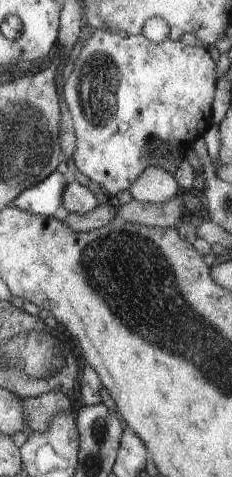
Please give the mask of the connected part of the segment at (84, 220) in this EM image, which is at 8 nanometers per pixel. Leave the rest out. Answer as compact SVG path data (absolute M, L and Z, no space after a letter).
M102 195L97 207L88 213L78 215L75 213L65 214L62 221L75 232L90 231L106 225L111 219L117 217L117 204L111 197Z

